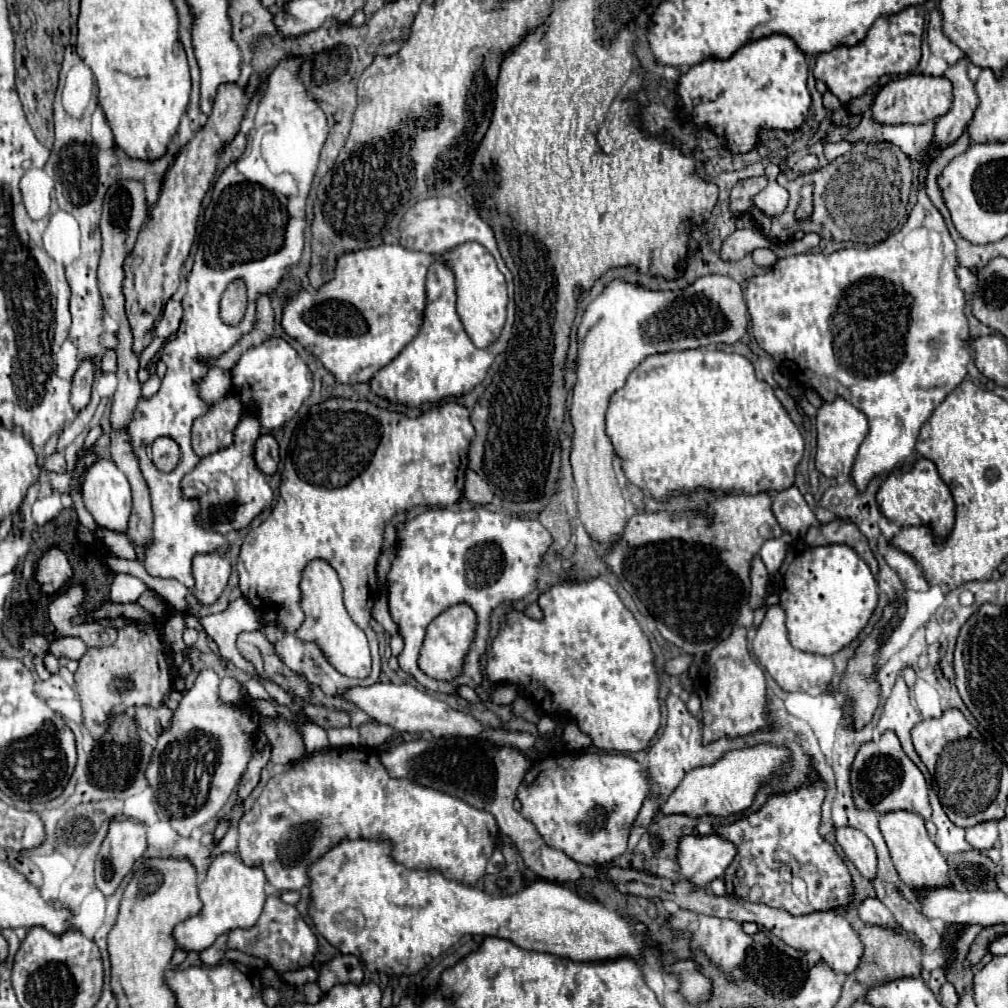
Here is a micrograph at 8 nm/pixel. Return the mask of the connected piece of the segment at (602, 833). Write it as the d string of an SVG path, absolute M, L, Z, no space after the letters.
M581 752L571 758L571 754L561 754L555 758L545 758L535 762L523 784L519 786L517 798L521 800L521 816L535 824L543 840L557 850L563 850L569 858L585 866L605 866L627 850L627 838L631 824L635 822L643 800L651 792L651 778L641 764L627 754L603 754L603 752Z

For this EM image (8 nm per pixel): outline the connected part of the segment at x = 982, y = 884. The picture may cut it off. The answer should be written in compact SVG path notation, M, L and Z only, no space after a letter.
M977 850L961 852L951 858L949 862L949 880L955 890L995 890L995 872L997 866Z

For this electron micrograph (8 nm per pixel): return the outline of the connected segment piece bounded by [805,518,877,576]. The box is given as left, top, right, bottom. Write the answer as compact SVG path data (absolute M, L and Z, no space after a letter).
M835 518L827 524L821 526L811 526L807 530L805 542L809 546L823 546L823 544L847 544L851 548L855 548L859 552L859 556L863 556L863 560L869 564L871 572L877 576L877 560L869 548L867 538L861 534L861 530L857 528L857 524L853 524L851 520L841 520Z

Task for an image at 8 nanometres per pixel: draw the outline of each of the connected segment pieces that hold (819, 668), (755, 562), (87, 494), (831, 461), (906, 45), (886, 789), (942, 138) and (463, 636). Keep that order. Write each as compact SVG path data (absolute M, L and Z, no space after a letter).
M769 606L767 614L757 628L757 636L753 640L753 652L759 660L761 666L771 674L771 678L785 690L785 692L795 692L795 690L805 690L811 696L817 696L827 690L827 686L835 678L835 668L829 656L817 656L809 654L803 650L797 650L791 646L785 630L785 612L781 606Z
M755 556L751 560L751 572L749 572L749 576L751 576L751 594L749 594L751 598L749 598L749 606L755 610L757 606L765 604L765 584L769 580L769 574L765 570L765 564L763 564L761 556Z
M97 460L85 472L81 494L83 494L85 508L91 512L91 516L99 526L105 526L109 530L119 530L119 532L127 530L127 520L131 514L131 490L129 490L127 476L115 466L113 460Z
M835 398L833 402L823 402L817 410L817 454L815 468L827 478L837 478L839 474L849 476L853 468L853 460L857 456L857 448L863 442L869 430L867 418L861 410L849 404L845 398Z
M909 6L903 12L889 16L889 18L879 18L871 30L867 32L865 40L853 48L847 46L837 46L835 50L827 54L819 54L813 76L817 80L823 80L843 104L865 94L881 76L907 76L921 60L921 40L923 40L923 26L925 26L925 16L919 6Z
M885 732L879 740L867 742L859 748L851 768L851 788L859 808L875 808L877 812L909 810L923 816L925 820L931 818L927 782L921 770L903 752L901 742L893 732Z
M961 58L957 64L949 66L945 70L945 78L951 80L955 98L953 98L951 110L935 122L935 144L949 144L951 140L957 140L965 132L965 128L979 104L975 86L967 76L965 58Z
M457 604L455 608L449 608L449 612L437 616L429 628L427 628L427 636L421 647L419 656L419 668L435 678L435 680L451 680L455 676L461 674L461 658L467 652L469 640L475 634L475 612L471 612L471 608L467 608L467 604Z

